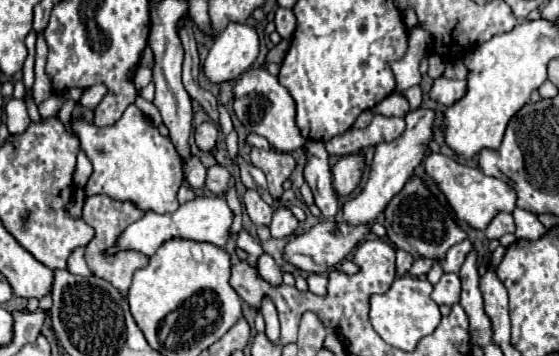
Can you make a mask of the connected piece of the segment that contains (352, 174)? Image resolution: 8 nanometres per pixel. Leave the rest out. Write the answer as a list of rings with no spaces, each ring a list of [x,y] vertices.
[[[351,154],[351,156],[343,156],[333,168],[333,188],[337,190],[337,194],[347,196],[351,192],[355,192],[361,184],[363,178],[363,168],[365,168],[365,160],[361,154]]]

